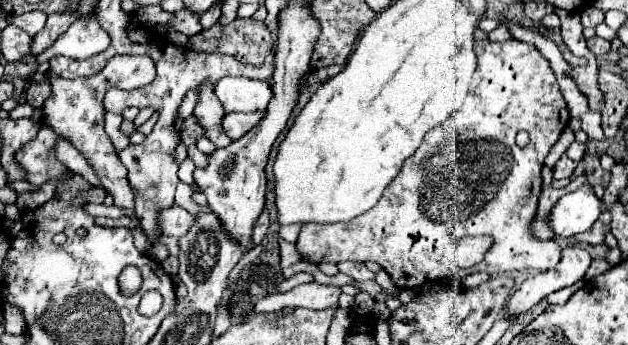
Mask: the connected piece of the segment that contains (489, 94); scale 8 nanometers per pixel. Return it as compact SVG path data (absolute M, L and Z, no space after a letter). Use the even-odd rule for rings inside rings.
M509 40L509 42L503 42L503 44L497 44L497 42L475 42L475 54L477 54L477 70L475 70L475 76L473 80L469 82L469 90L465 92L465 102L463 98L457 100L457 112L453 112L441 126L433 128L425 138L423 138L423 144L417 148L417 152L405 160L401 172L395 176L395 180L385 188L383 192L383 198L365 214L349 220L349 222L335 222L335 224L315 224L315 222L309 222L309 224L303 224L301 226L301 232L299 232L299 240L297 240L297 248L299 252L309 258L311 262L319 264L319 262L333 262L333 264L339 264L343 260L357 260L357 262L377 262L389 276L391 280L395 282L397 288L405 290L405 288L417 288L425 282L431 282L431 280L441 280L441 278L461 278L461 276L467 276L467 274L475 274L475 272L487 272L491 276L497 276L497 274L505 274L505 272L515 272L515 270L551 270L557 266L557 262L561 260L561 246L555 242L555 240L537 240L533 236L533 222L535 222L535 216L537 216L537 202L539 202L539 194L541 194L541 168L543 168L543 160L545 156L549 154L551 146L559 140L561 132L567 128L571 116L569 116L569 110L567 110L567 102L559 90L559 84L557 84L557 78L553 74L553 68L549 64L547 58L543 58L543 54L527 44L527 42L519 42L519 40ZM501 50L505 54L503 62L501 62ZM517 132L529 132L529 146L527 148L519 148L515 144L515 136ZM463 236L491 236L493 238L493 246L485 252L485 258L483 262L467 268L467 270L457 270L459 264L457 264L457 242L463 238Z

